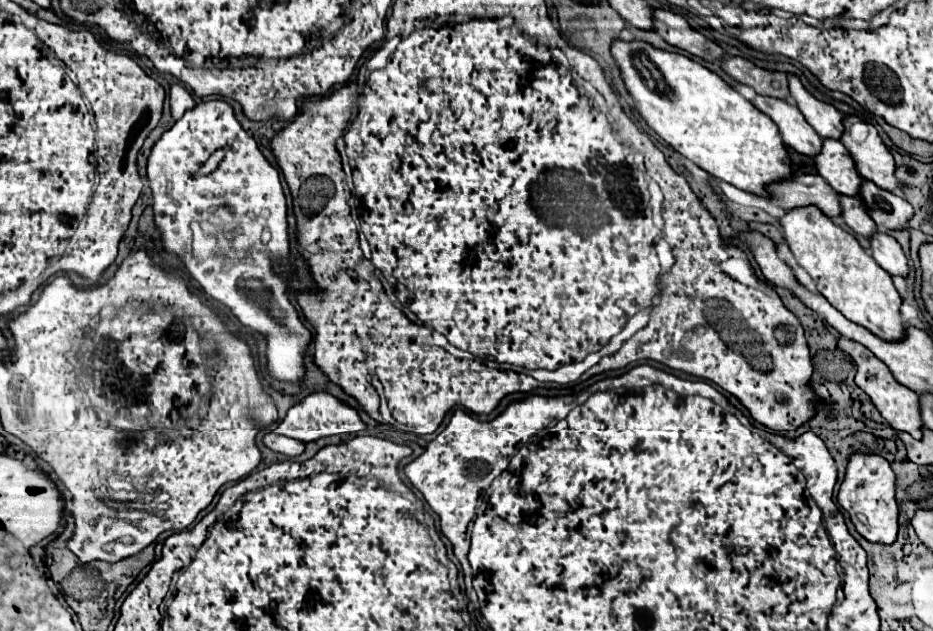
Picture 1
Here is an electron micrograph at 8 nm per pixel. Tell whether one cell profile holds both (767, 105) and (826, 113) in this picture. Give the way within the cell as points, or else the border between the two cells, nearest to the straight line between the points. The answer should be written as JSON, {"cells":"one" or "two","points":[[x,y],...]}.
{"cells":"two","points":[[791,101],[793,105],[798,107],[806,122],[814,128],[823,140]]}

